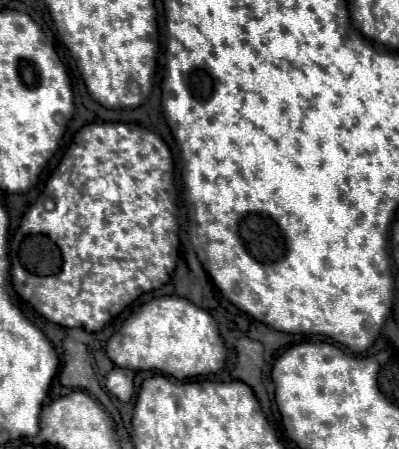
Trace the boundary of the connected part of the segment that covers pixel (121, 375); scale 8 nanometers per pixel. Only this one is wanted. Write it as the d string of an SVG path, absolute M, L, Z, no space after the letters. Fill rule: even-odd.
M114 367L106 377L106 389L120 401L130 401L134 395L134 371Z

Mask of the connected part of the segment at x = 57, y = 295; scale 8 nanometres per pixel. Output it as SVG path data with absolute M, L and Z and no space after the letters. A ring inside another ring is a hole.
M90 123L84 125L76 135L72 145L68 147L64 159L60 161L58 169L52 173L50 181L46 183L44 191L36 199L36 203L24 213L24 235L22 235L22 223L18 233L12 237L11 280L18 295L28 301L42 317L46 317L52 323L58 323L62 327L84 327L86 331L100 331L114 315L118 315L126 305L130 305L136 297L140 297L146 291L160 289L171 279L174 267L180 255L180 241L178 237L178 223L176 219L176 188L174 188L173 159L167 144L153 131L140 125L128 125L125 123ZM36 259L62 259L62 267L58 273L52 275L38 275L36 271Z

